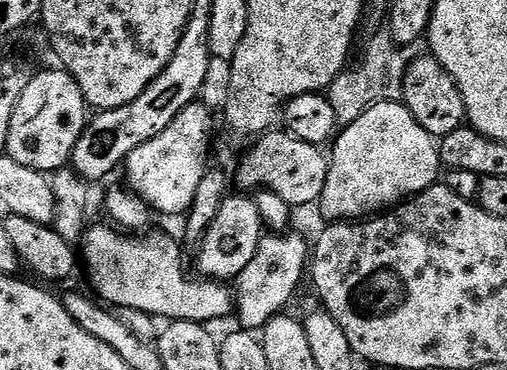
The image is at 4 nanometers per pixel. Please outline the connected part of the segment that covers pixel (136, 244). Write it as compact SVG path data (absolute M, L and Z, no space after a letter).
M111 226L106 227L88 227L81 240L81 264L87 267L87 276L95 287L94 295L100 301L108 305L116 304L111 305L116 309L146 312L154 318L164 316L167 322L184 320L203 324L211 322L207 320L219 320L222 316L232 315L232 289L227 286L198 288L190 284L183 273L183 256L179 253L179 244L173 237L155 232L152 236L134 240L131 237L134 235L124 234Z

